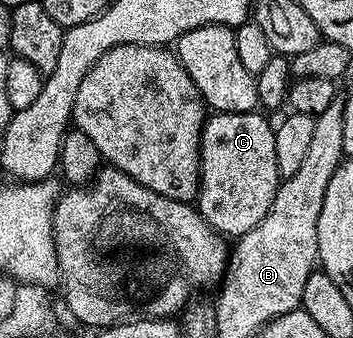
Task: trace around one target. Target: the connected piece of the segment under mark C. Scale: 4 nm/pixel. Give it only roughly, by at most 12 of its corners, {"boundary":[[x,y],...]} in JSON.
{"boundary":[[212,113],[197,209],[217,234],[257,228],[277,196],[275,126]]}

